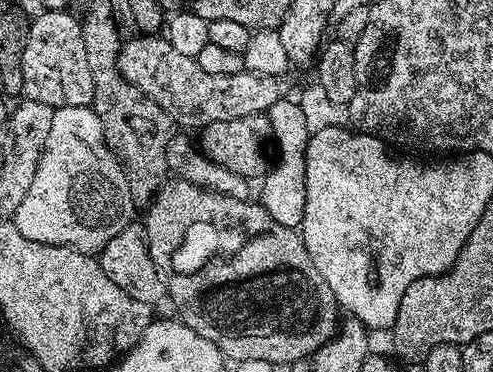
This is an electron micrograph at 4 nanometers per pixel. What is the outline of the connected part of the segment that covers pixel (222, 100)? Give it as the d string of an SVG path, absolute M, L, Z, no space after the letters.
M150 33L135 36L127 38L118 51L117 69L126 81L154 104L160 105L181 128L201 129L212 121L265 114L285 96L281 78L259 75L252 70L217 76L201 69L197 58L177 52L165 36Z

